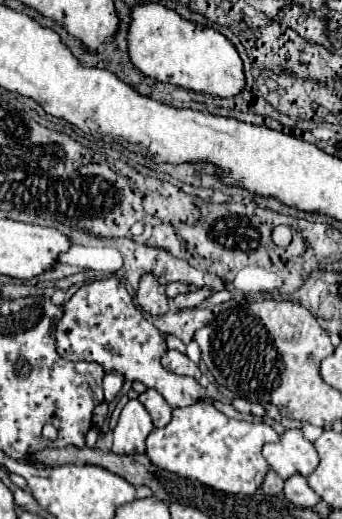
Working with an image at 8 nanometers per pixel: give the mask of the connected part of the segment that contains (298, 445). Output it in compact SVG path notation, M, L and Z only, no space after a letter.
M287 429L279 441L263 445L263 455L271 469L283 479L295 473L307 477L319 465L317 451L313 443L303 437L301 429Z

